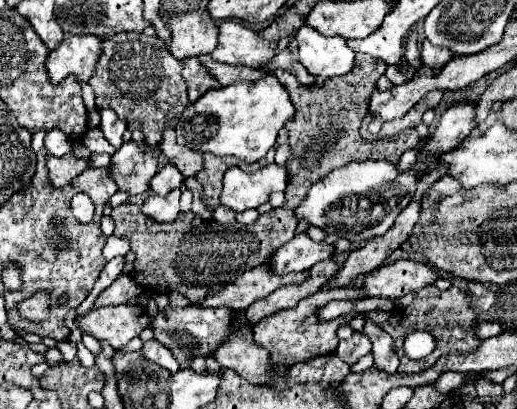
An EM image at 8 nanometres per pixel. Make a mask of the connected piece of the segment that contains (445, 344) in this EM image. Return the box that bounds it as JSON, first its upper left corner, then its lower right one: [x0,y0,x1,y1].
[382,285,480,373]

